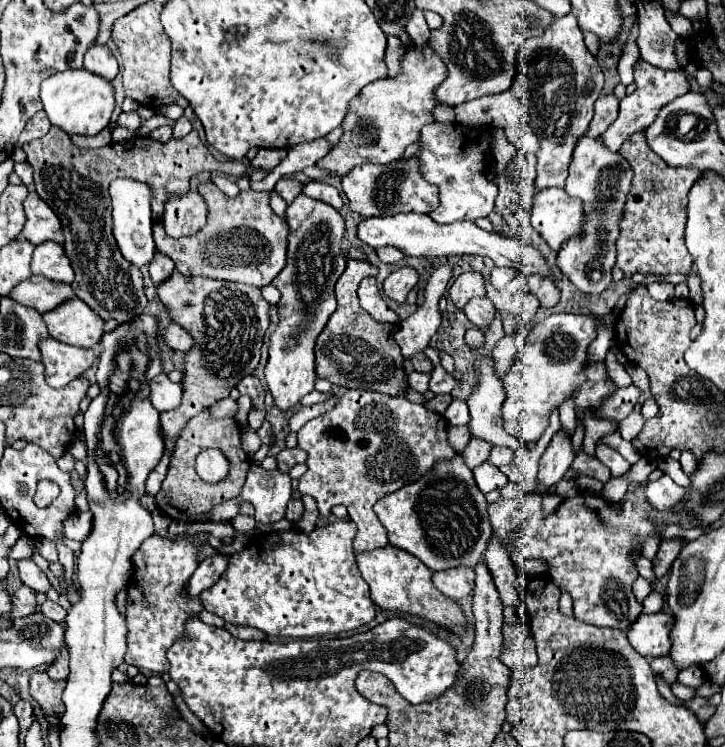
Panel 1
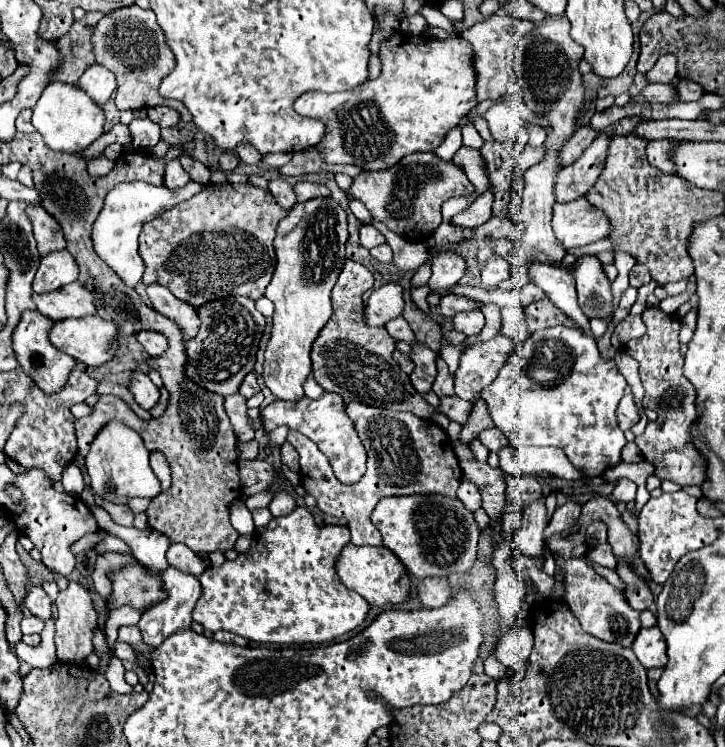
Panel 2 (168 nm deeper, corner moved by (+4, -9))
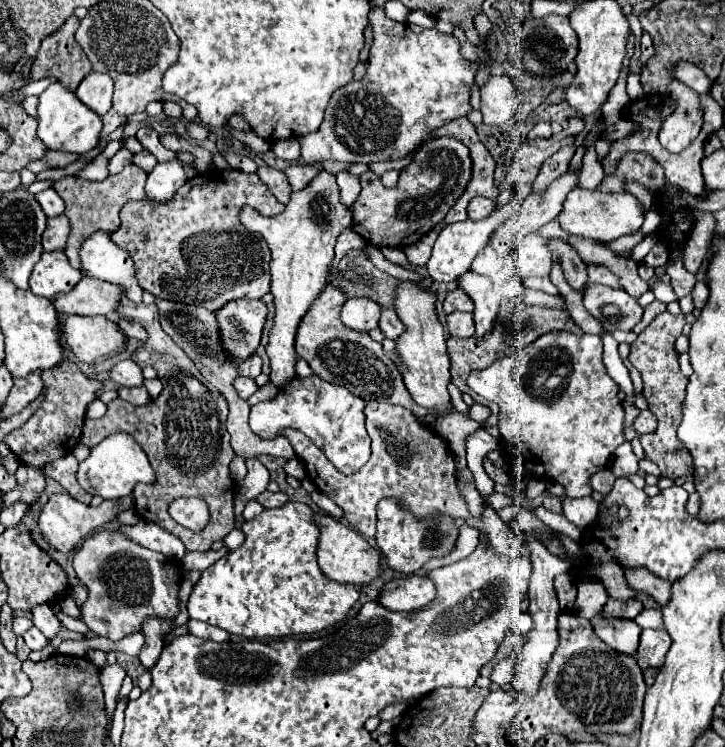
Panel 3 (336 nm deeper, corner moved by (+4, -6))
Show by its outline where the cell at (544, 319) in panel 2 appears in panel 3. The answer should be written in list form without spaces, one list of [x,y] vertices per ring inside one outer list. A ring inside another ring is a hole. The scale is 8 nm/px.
[[[506,298],[502,300],[500,304],[500,312],[496,316],[496,322],[494,322],[494,328],[482,336],[482,338],[464,338],[464,340],[448,340],[448,354],[450,354],[450,360],[452,360],[452,382],[458,386],[460,392],[470,394],[474,401],[484,401],[482,404],[490,408],[490,418],[482,424],[482,428],[488,428],[488,426],[496,426],[498,424],[498,406],[496,404],[490,404],[488,400],[485,400],[481,396],[478,396],[475,392],[472,392],[470,388],[466,388],[466,376],[472,372],[472,370],[478,370],[478,368],[484,368],[484,366],[490,366],[492,362],[508,356],[508,354],[514,354],[514,352],[520,352],[522,348],[526,348],[528,344],[532,344],[536,338],[540,338],[542,334],[546,332],[552,332],[552,330],[566,330],[566,332],[574,332],[574,334],[582,334],[582,328],[570,318],[570,314],[566,310],[558,310],[558,308],[542,308],[542,306],[528,306],[524,304],[522,300],[516,300],[516,298]]]

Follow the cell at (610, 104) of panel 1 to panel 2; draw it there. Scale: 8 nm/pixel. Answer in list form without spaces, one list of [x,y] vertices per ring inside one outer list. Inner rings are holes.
[[[582,125],[576,129],[576,133],[572,135],[570,143],[566,143],[566,149],[562,149],[562,165],[570,165],[574,163],[588,147],[590,143],[598,137],[598,129],[594,129],[592,125]]]

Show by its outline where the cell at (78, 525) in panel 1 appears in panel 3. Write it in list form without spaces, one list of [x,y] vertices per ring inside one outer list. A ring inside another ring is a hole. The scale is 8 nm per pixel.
[[[138,520],[138,524],[124,526],[120,530],[122,530],[122,534],[132,536],[132,540],[138,540],[144,548],[158,550],[164,556],[170,556],[170,558],[178,558],[180,560],[186,554],[184,544],[174,534],[166,532],[164,528],[160,528],[156,522]]]

